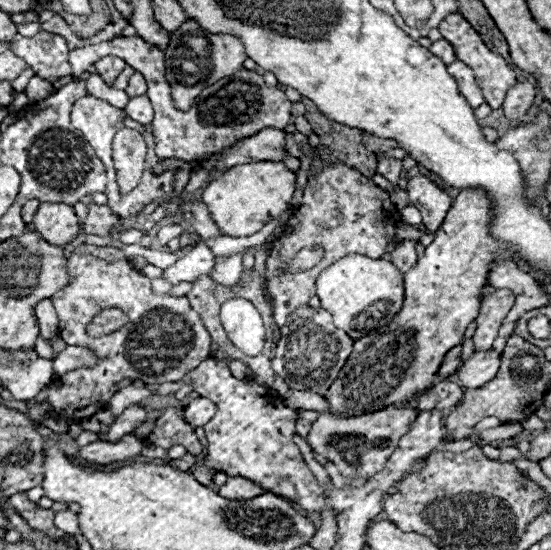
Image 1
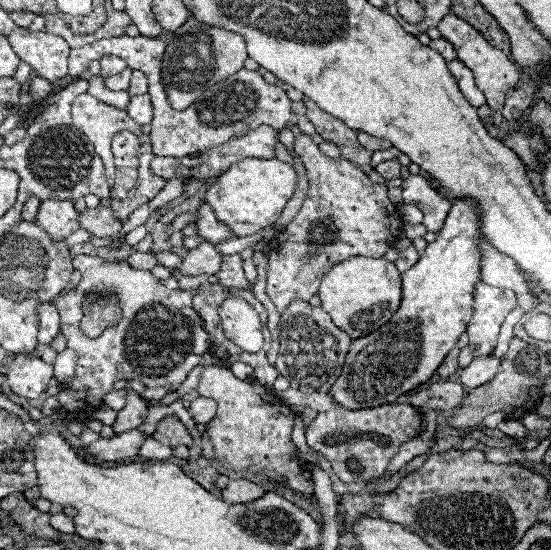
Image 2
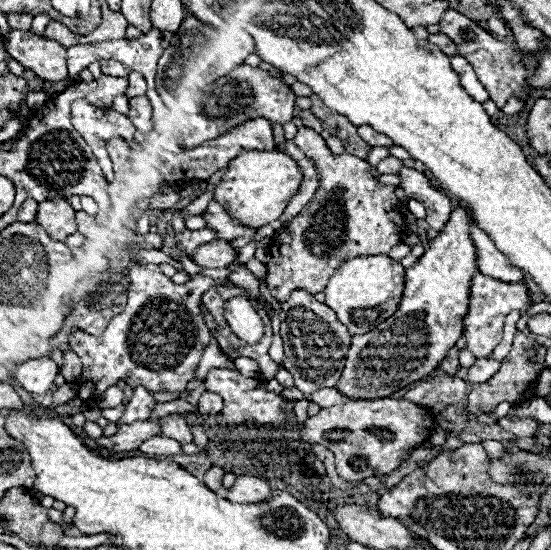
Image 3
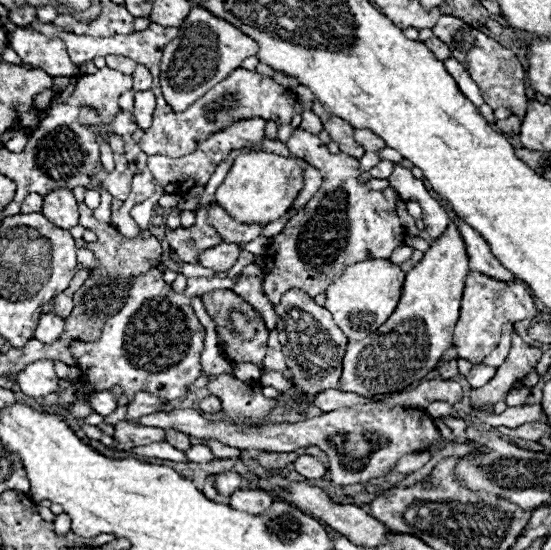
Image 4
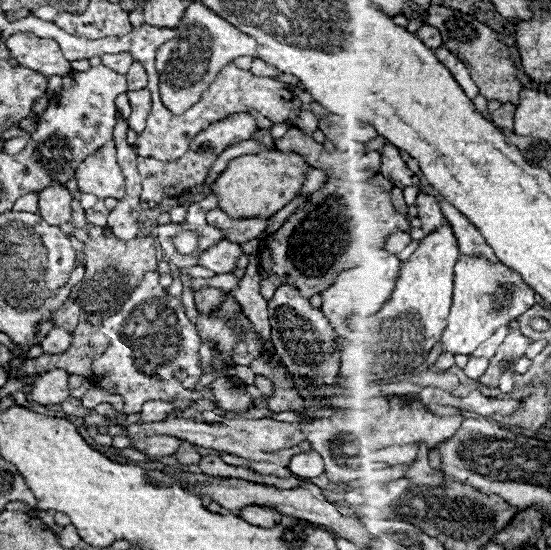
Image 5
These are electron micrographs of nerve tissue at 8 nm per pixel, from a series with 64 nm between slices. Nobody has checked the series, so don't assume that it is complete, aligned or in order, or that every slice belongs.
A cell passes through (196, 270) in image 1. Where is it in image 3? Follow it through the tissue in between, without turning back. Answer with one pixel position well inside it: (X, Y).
(220, 254)

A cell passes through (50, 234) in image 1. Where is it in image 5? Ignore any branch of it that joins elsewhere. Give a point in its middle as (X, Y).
(55, 204)

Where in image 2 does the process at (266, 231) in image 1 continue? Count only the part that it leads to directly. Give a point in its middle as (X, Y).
(233, 246)

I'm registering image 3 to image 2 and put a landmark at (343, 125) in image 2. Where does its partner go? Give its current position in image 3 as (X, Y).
(346, 121)

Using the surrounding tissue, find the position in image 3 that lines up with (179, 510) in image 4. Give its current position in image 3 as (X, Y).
(182, 506)

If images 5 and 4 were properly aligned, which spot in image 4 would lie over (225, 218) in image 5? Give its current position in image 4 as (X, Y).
(231, 217)

